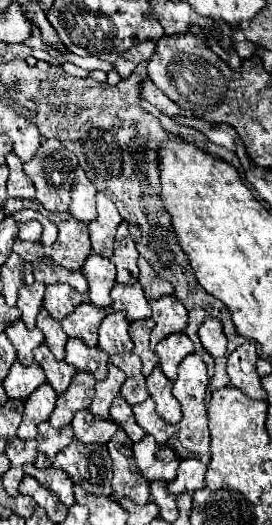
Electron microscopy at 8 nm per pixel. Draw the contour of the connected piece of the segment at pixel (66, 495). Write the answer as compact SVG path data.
M25 465L25 475L31 475L31 477L35 477L37 481L41 481L41 485L43 487L47 487L47 489L51 489L59 499L61 499L61 503L63 505L71 505L71 503L75 503L75 499L73 499L73 481L69 481L69 475L65 473L65 471L59 471L59 469L47 469L47 471L39 471L35 465Z

